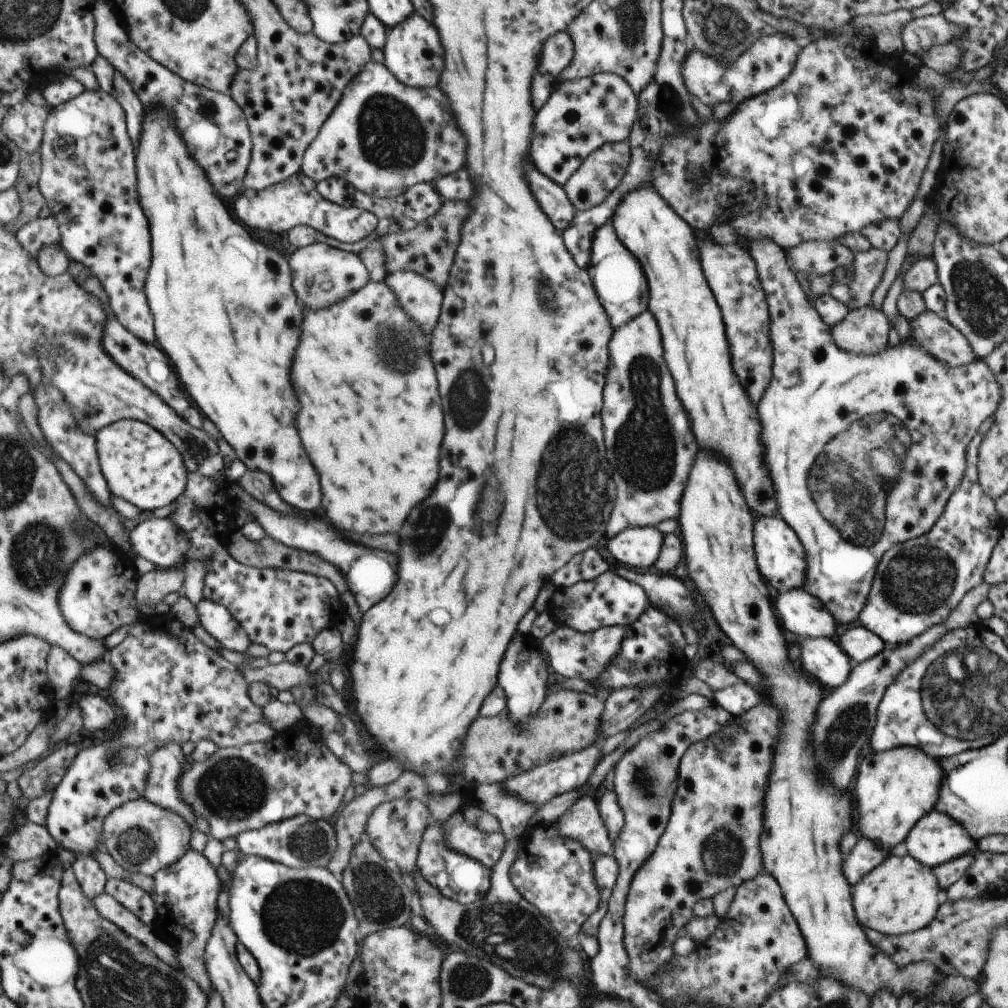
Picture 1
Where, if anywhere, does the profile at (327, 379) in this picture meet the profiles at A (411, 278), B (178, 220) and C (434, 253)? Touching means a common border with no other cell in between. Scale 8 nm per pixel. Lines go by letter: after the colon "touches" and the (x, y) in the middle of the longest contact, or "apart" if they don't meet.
A: touches (403, 311)
B: touches (300, 412)
C: touches (378, 281)

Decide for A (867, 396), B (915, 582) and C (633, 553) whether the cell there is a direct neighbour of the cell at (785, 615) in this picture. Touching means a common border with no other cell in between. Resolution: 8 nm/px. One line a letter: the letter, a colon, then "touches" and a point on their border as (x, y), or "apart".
A: touches (822, 605)
B: apart
C: apart

